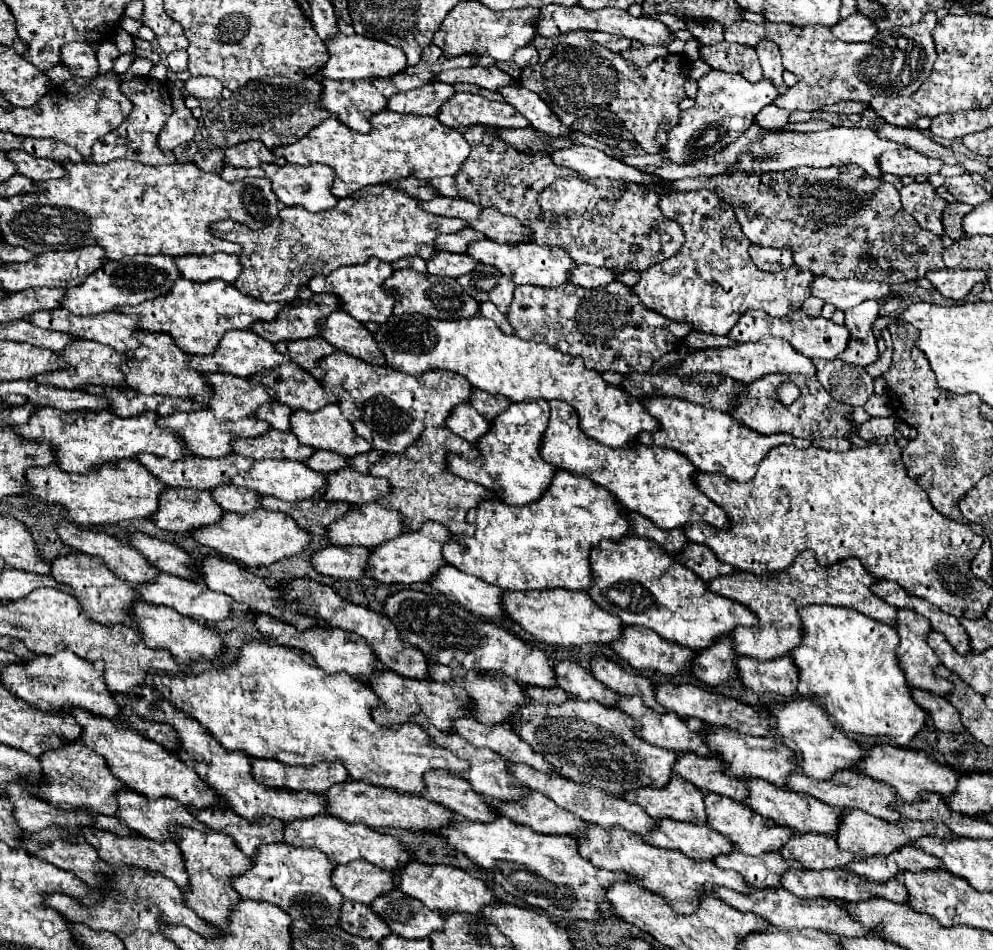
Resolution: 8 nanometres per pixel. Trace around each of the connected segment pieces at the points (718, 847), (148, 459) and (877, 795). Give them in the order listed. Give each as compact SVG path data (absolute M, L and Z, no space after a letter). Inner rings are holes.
M661 818L657 822L659 826L655 826L655 830L641 836L647 844L675 848L695 860L713 860L715 856L729 854L733 850L731 840L707 824L691 826L689 822L671 822L671 818Z
M139 454L137 458L151 474L155 474L163 484L173 486L173 488L197 488L197 490L213 490L215 486L231 482L231 478L237 472L247 472L255 460L253 458L243 458L241 454L229 454L223 458L203 458L203 456L189 456L181 460L167 460L167 458L155 458L153 454Z
M839 770L829 780L813 780L813 778L807 778L807 776L795 772L795 774L791 774L791 778L787 778L785 786L789 790L811 794L813 798L821 800L823 804L829 804L829 806L835 806L835 808L859 808L859 810L863 810L863 812L867 812L871 816L877 816L877 818L883 818L883 820L889 820L889 822L897 822L899 820L899 814L889 808L897 800L895 794L893 794L893 788L883 784L883 782L873 780L869 776L857 774L853 770Z

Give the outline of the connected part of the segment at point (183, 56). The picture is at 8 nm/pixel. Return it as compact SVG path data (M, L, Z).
M179 50L179 52L171 52L167 56L167 66L173 70L173 72L181 72L181 70L187 70L187 62L189 62L189 54L185 50Z

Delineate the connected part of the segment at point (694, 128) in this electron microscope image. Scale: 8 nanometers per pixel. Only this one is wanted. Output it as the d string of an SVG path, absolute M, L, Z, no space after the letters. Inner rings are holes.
M709 70L697 80L697 84L699 92L695 98L695 108L681 112L681 120L671 128L669 140L665 144L667 160L677 164L689 162L699 156L711 156L723 150L755 122L755 116L761 112L761 108L775 102L775 98L779 96L779 90L771 86L771 80L763 78L759 82L749 82L747 78L743 78L743 74L735 72Z

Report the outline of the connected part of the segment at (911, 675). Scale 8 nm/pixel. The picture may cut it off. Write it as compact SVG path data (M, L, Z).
M899 610L899 620L897 620L897 632L901 636L901 646L897 648L897 658L899 664L907 676L907 682L911 688L921 688L921 690L929 690L933 694L939 696L947 696L953 690L953 684L949 684L945 678L935 674L935 668L941 666L939 656L935 654L935 650L927 644L927 634L931 634L931 624L927 622L927 618L911 612L911 610Z

